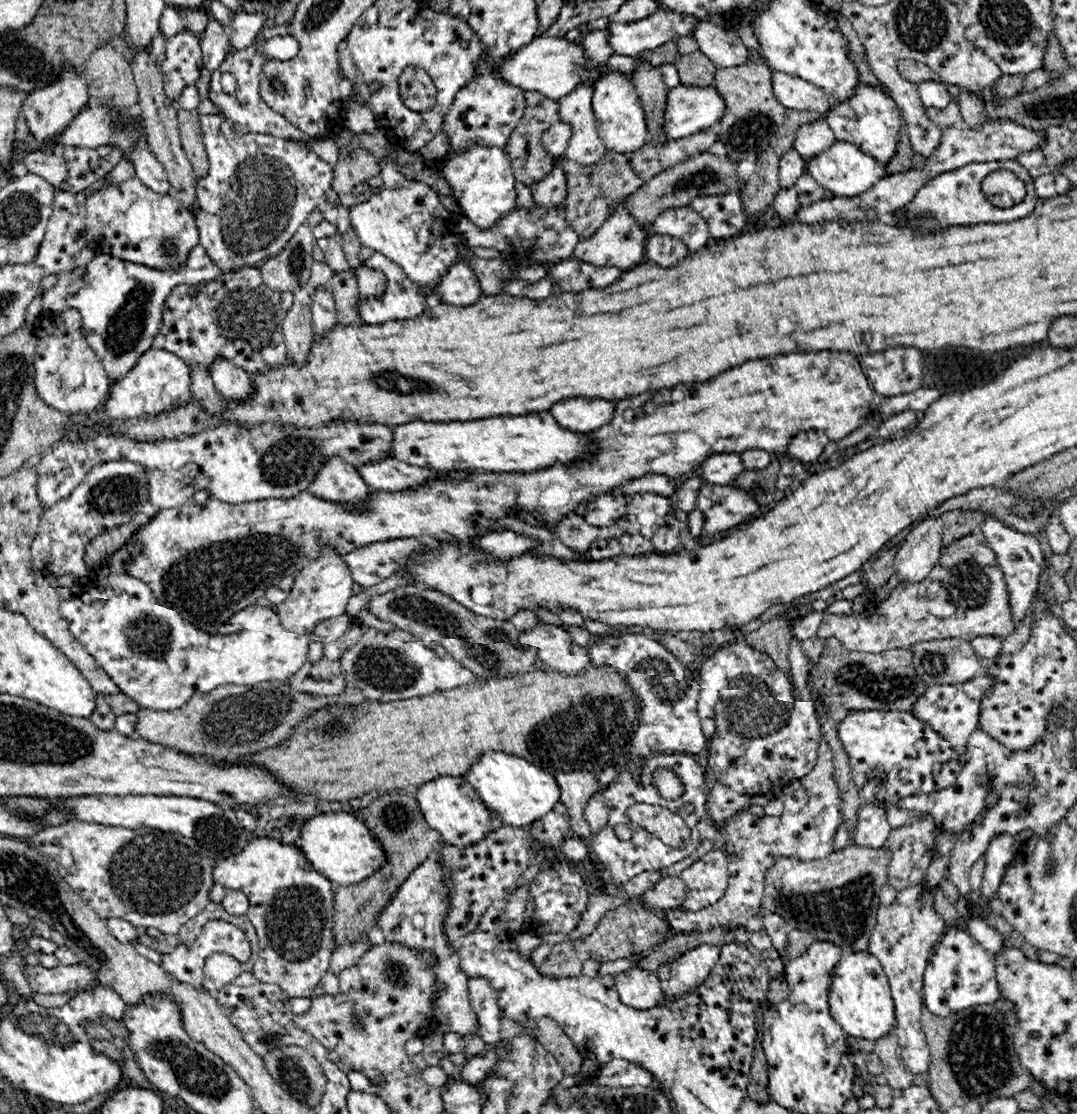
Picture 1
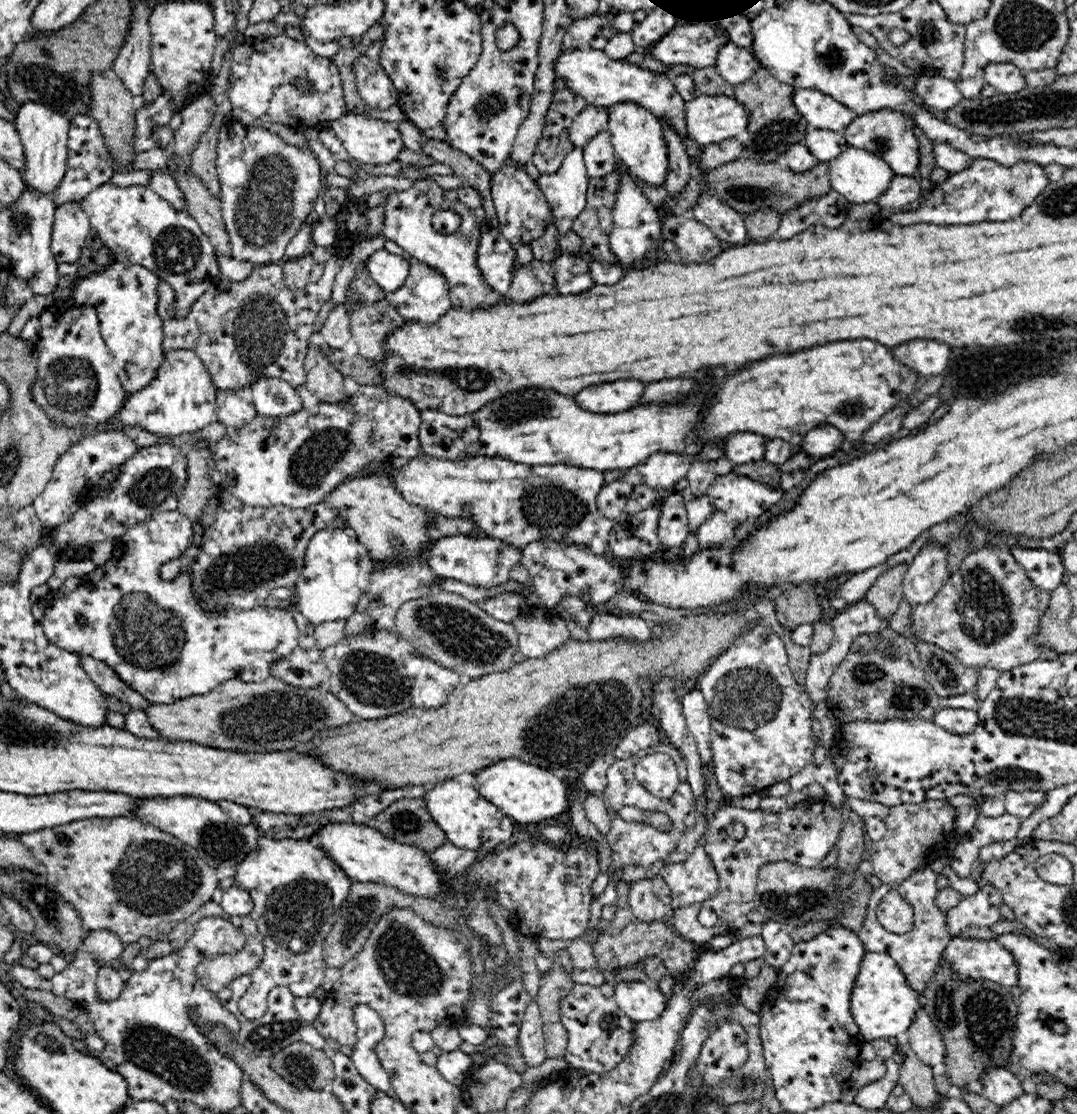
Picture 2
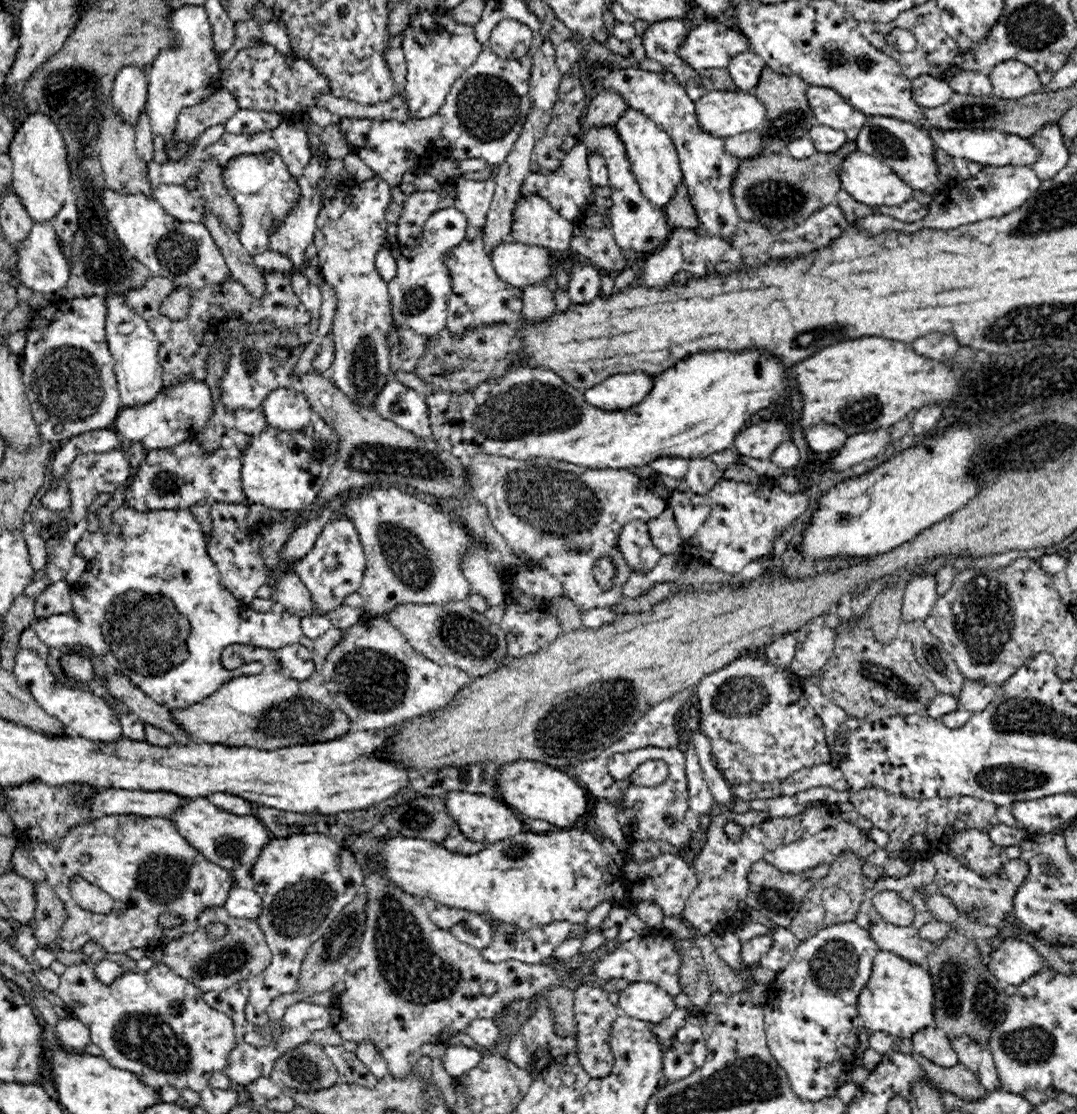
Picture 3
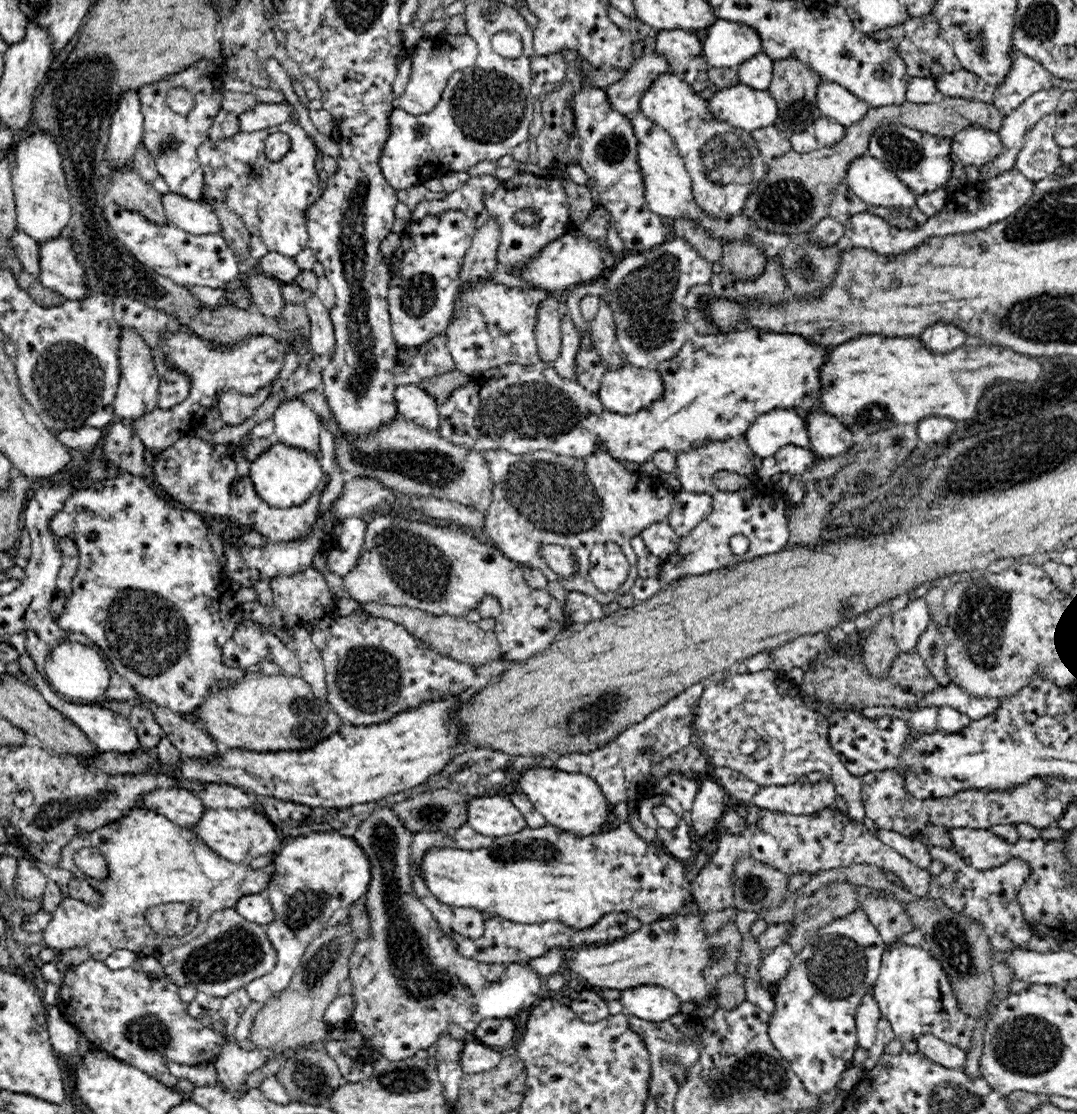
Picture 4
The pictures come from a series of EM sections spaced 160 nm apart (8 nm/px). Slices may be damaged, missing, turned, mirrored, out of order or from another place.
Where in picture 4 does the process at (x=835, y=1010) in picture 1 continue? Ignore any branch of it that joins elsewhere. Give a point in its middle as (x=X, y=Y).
(x=912, y=992)

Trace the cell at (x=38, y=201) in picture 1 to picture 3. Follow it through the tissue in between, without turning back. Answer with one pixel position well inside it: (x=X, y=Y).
(x=43, y=268)

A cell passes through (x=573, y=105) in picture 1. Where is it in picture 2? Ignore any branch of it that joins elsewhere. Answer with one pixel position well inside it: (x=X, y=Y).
(x=601, y=160)

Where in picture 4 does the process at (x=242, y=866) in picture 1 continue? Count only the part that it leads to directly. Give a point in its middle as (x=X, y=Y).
(x=312, y=877)

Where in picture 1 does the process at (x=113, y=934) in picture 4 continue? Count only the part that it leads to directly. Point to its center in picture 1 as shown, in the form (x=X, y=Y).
(x=148, y=878)

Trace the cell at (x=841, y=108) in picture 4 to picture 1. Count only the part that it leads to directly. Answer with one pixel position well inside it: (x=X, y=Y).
(x=795, y=94)

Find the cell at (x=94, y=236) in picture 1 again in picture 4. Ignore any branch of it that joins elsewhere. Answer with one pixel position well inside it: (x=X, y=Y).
(x=207, y=261)

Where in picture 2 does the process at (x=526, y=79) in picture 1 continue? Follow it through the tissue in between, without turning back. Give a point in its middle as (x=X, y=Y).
(x=600, y=81)

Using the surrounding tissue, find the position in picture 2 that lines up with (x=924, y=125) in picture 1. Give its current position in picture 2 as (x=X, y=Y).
(x=932, y=126)

